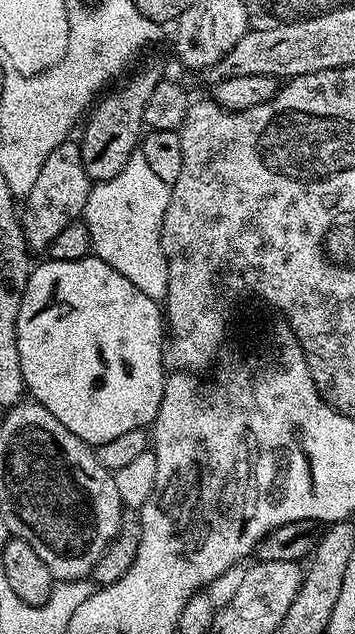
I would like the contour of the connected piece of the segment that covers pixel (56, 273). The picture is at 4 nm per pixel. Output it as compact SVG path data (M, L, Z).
M89 255L73 261L44 259L41 265L37 264L28 277L26 291L22 295L16 338L18 339L18 355L22 363L22 375L27 392L42 407L46 407L46 411L50 411L50 415L54 415L54 419L58 419L58 423L70 427L70 431L74 431L74 435L78 435L78 439L82 439L87 445L95 447L102 443L110 443L110 439L115 439L117 435L151 426L152 422L156 420L166 380L165 314L157 301L142 295L142 291L138 291L138 287L134 287L134 283L130 283L130 279L126 279L126 275L118 275L118 271L114 271L114 267L110 267L110 263L106 263L101 257Z

